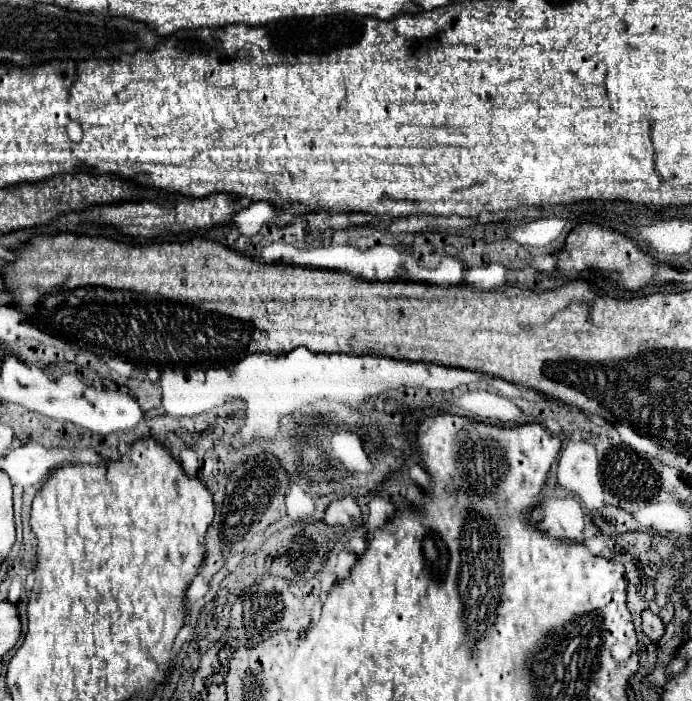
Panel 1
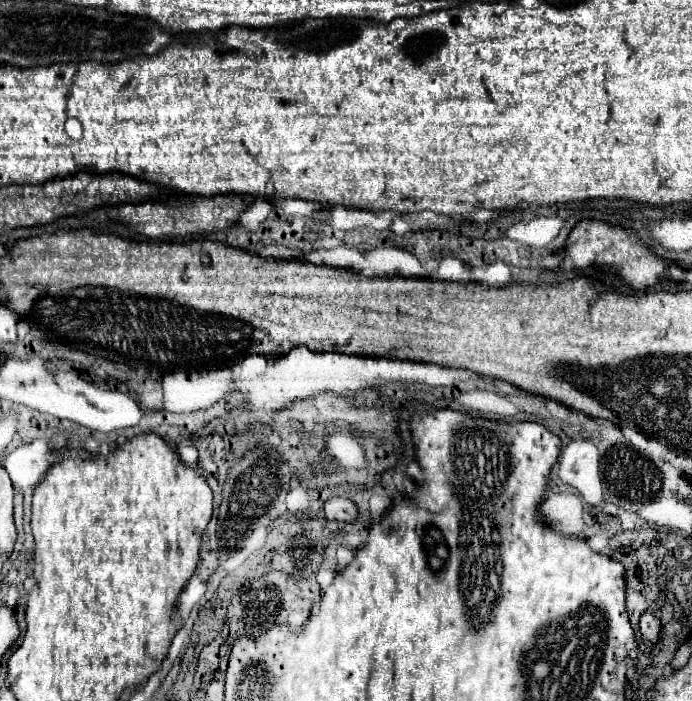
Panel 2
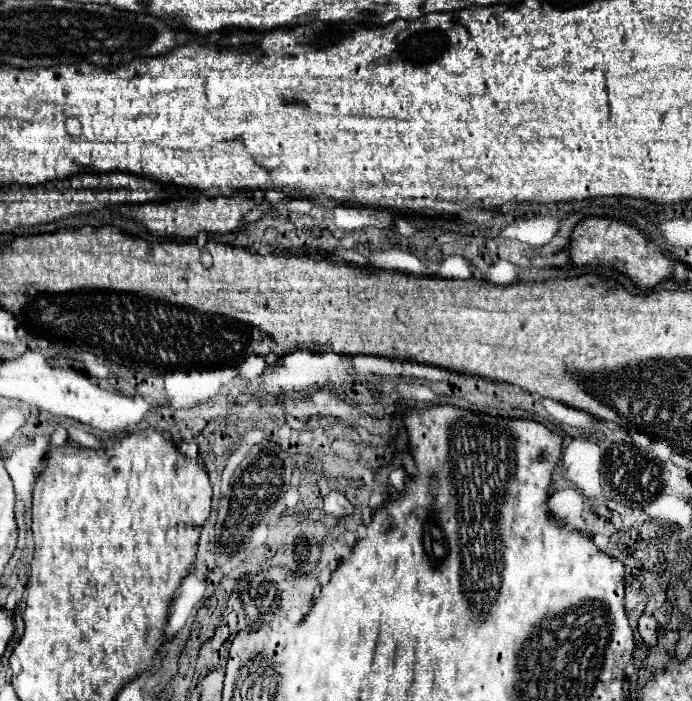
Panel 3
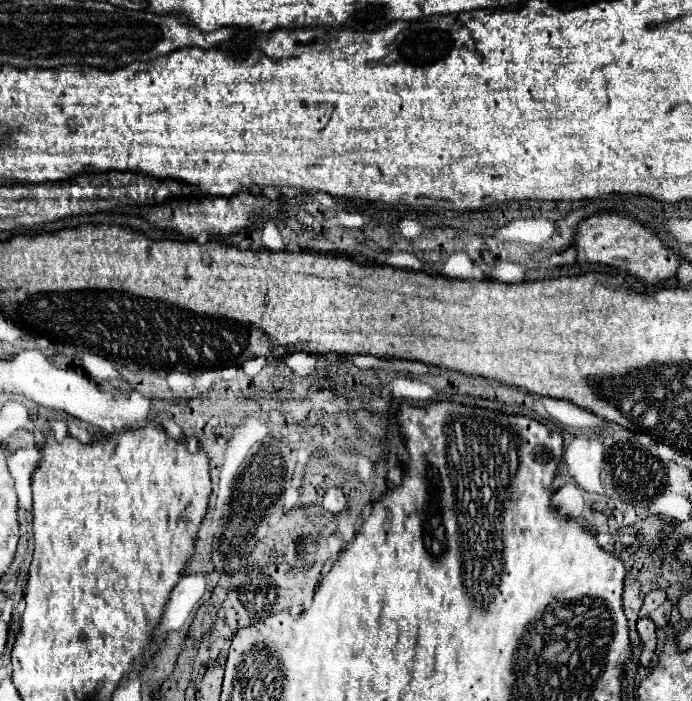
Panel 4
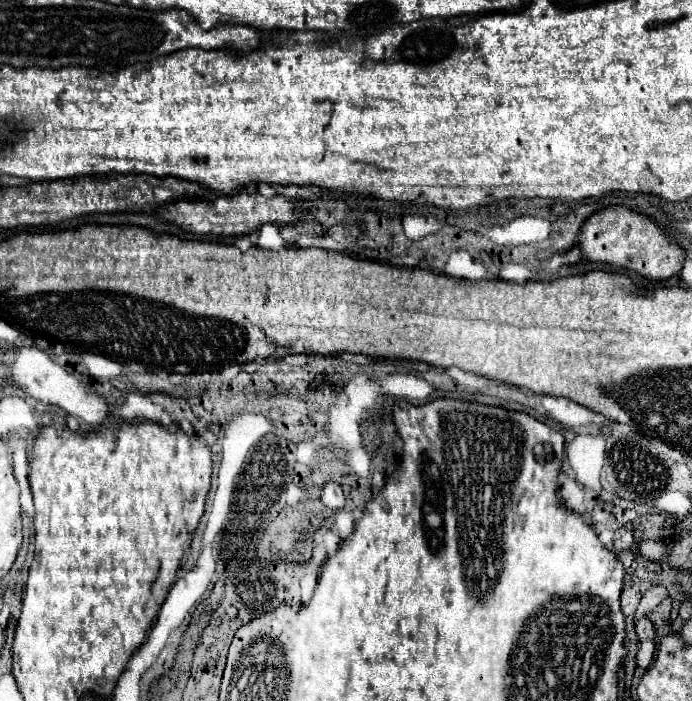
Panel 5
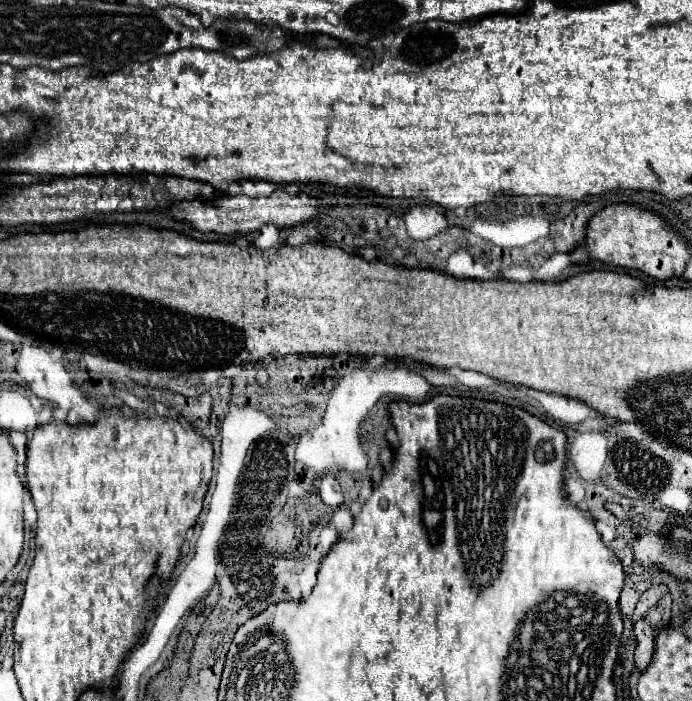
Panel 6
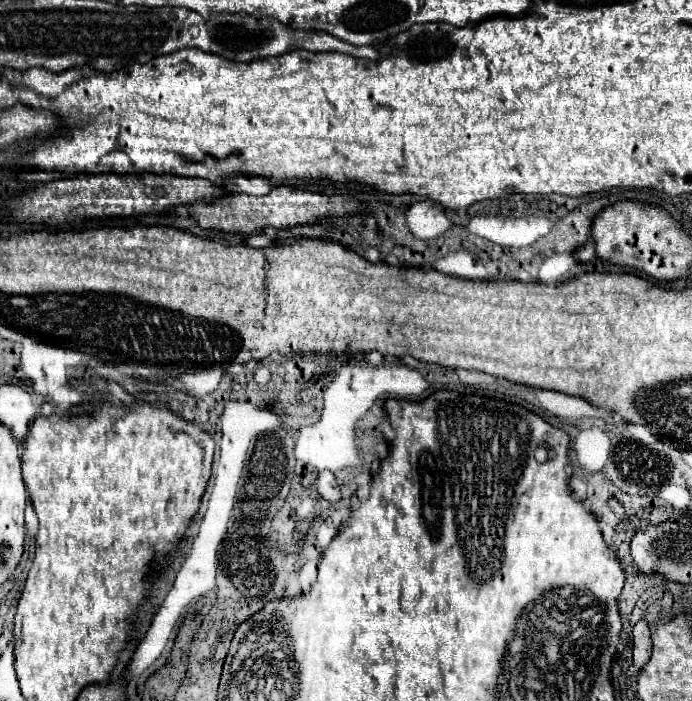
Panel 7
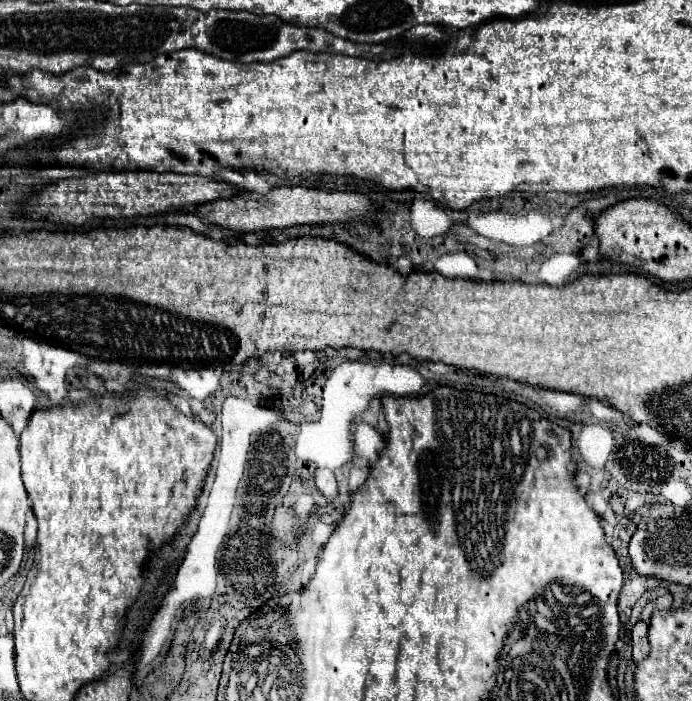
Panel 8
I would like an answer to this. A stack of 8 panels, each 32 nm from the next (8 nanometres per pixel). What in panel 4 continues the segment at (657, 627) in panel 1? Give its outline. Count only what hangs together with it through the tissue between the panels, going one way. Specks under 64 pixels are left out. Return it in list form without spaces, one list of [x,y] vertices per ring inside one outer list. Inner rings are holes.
[[[642,616],[638,620],[636,628],[638,628],[638,634],[640,634],[642,642],[644,642],[644,650],[642,650],[642,656],[640,656],[640,664],[642,666],[648,666],[650,664],[650,658],[652,658],[652,654],[656,650],[656,626],[654,626],[654,622],[648,616]]]

